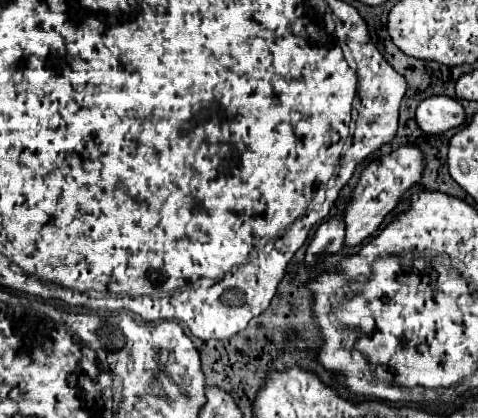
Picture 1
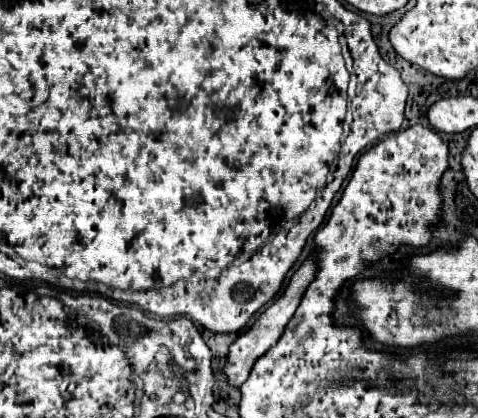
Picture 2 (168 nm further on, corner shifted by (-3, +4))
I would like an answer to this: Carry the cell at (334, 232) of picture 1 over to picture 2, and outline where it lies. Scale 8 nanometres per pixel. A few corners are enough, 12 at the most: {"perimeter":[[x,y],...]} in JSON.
{"perimeter":[[315,256],[291,278],[283,296],[231,344],[223,368],[229,386],[247,380],[255,360],[275,346],[293,318]]}

